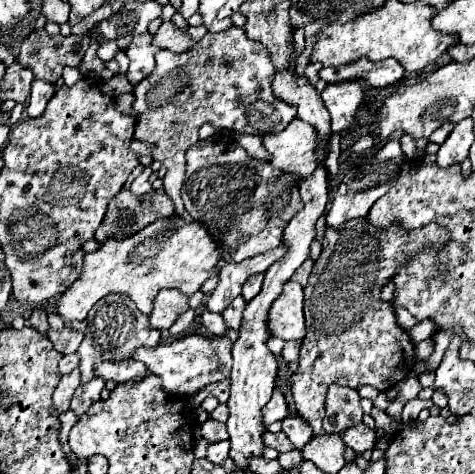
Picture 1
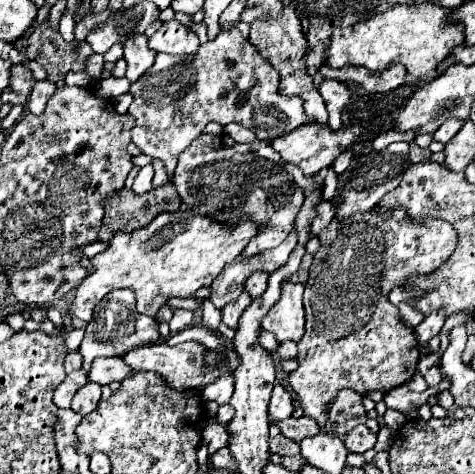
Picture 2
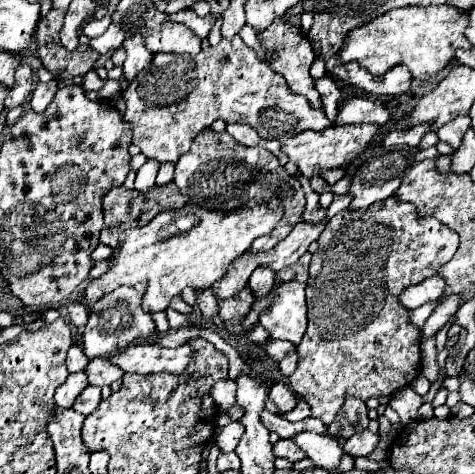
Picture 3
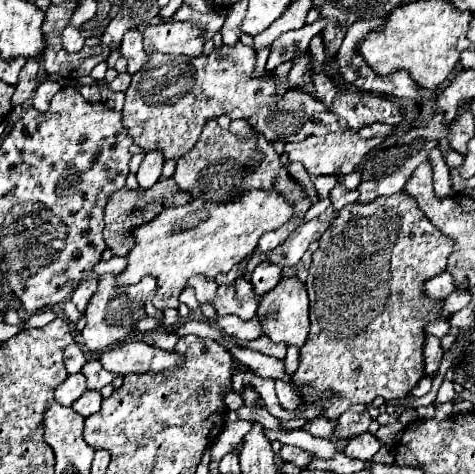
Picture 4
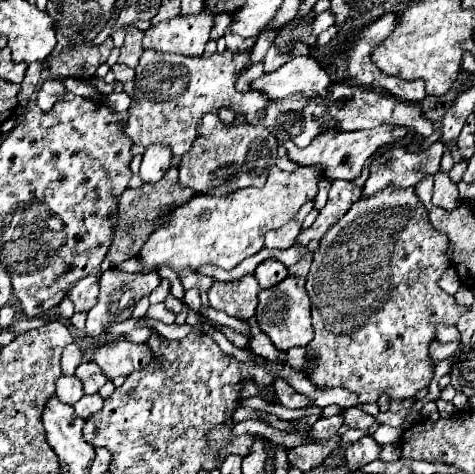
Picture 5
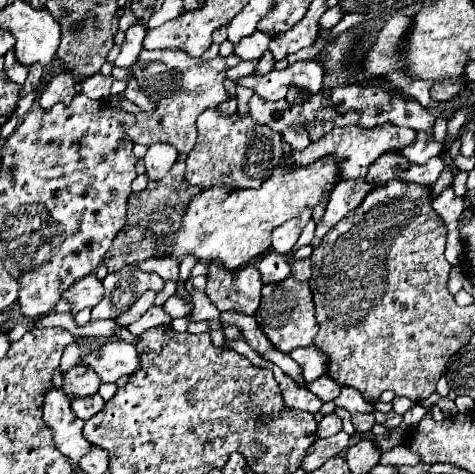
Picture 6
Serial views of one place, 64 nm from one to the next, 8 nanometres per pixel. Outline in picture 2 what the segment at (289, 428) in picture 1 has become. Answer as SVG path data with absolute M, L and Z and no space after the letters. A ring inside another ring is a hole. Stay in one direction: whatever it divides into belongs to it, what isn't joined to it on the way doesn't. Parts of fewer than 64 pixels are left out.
M302 416L302 418L288 418L288 420L270 420L270 424L278 426L282 436L300 442L306 436L314 436L320 432L320 426L316 420Z

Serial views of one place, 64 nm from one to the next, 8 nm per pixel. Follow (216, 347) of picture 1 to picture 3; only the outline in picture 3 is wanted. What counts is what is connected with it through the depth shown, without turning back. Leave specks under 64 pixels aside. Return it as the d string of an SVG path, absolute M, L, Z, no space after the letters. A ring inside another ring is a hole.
M134 344L124 352L116 352L116 356L110 356L108 362L114 366L120 366L124 372L130 374L156 374L156 372L168 372L168 374L182 374L192 358L192 350L188 344L178 346L174 350L160 348L158 344Z

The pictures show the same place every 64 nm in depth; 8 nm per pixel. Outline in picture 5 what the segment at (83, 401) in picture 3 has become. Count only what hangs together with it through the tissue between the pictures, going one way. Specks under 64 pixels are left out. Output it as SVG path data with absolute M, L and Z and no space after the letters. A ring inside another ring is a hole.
M92 394L92 396L82 396L76 404L74 404L74 410L80 418L90 418L92 414L96 414L100 408L102 408L102 396L100 394Z

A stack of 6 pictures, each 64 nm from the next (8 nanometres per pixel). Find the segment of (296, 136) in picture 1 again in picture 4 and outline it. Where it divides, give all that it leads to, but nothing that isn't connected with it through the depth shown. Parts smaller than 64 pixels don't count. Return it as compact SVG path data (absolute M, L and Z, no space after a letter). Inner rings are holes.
M372 124L362 130L344 130L344 132L332 132L326 136L308 136L304 142L284 144L284 150L288 152L288 160L304 164L304 168L310 176L320 176L320 174L346 176L346 174L352 174L356 170L356 166L362 162L362 158L392 132L394 132L394 126Z

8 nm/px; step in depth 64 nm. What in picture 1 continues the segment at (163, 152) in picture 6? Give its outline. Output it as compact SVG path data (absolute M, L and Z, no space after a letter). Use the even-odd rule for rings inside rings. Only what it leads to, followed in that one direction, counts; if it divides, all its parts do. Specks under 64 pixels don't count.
M146 166L144 172L132 182L130 192L132 192L132 194L144 194L144 192L148 192L148 190L152 188L152 184L150 184L150 174L152 174L152 168Z

